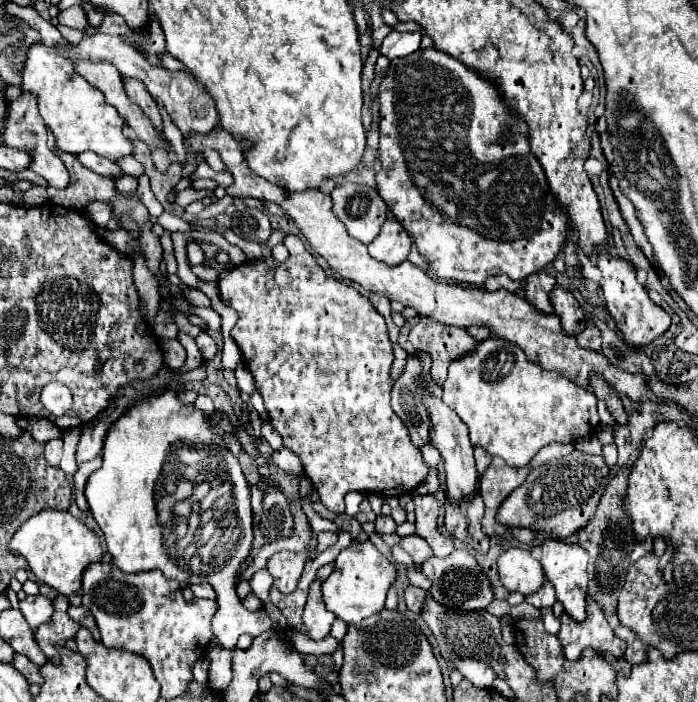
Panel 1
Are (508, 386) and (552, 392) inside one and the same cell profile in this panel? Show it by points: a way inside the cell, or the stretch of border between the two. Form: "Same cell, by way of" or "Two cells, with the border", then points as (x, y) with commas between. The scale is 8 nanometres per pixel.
Same cell, by way of (545, 397)

